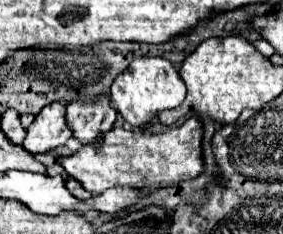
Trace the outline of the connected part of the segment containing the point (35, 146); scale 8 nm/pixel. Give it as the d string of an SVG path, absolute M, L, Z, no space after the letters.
M55 101L55 103L49 103L41 109L41 113L35 117L35 121L31 123L31 127L27 129L27 137L23 141L23 147L29 151L29 153L45 153L45 151L51 151L59 145L65 145L67 139L71 137L71 131L67 131L67 119L63 119L65 115L65 105Z

